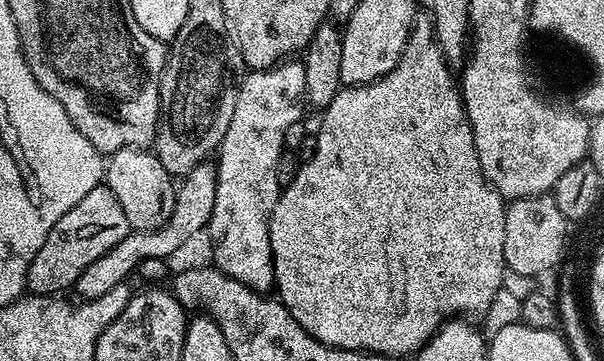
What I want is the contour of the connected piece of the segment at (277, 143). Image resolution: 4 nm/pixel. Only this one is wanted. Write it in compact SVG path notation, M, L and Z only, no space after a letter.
M289 59L271 69L251 70L239 86L234 116L214 161L218 192L206 233L212 236L215 268L257 293L267 294L276 283L270 251L270 215L282 188L278 183L278 159L286 151L286 127L305 116L306 75L299 60Z

